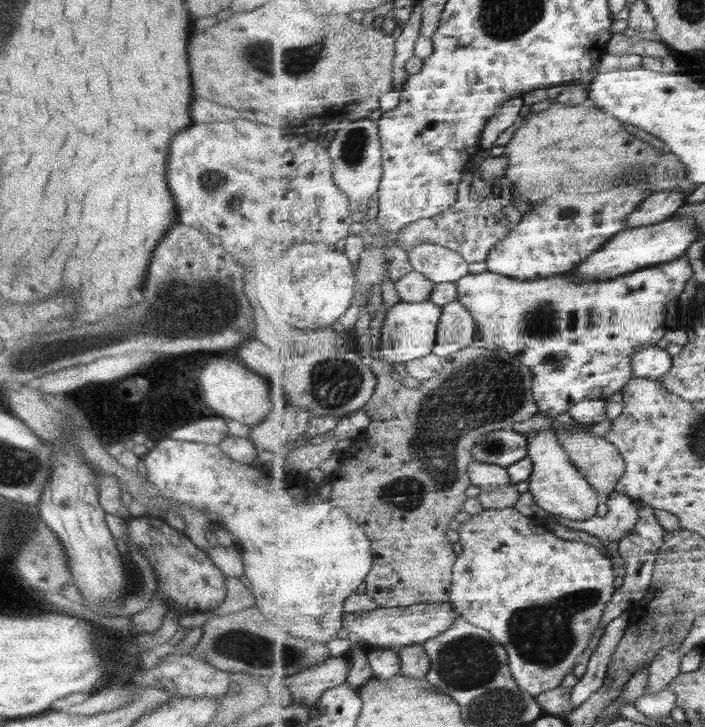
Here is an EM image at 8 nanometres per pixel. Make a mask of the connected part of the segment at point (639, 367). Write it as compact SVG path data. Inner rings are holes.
M641 345L632 356L635 377L659 379L671 368L671 354L657 345Z

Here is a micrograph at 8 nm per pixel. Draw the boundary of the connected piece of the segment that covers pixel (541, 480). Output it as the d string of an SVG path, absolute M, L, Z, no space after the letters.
M538 431L528 436L528 457L534 464L534 471L529 480L529 491L536 504L550 515L568 518L572 521L584 521L597 516L597 508L602 501L584 474L579 472L571 460L567 449L560 443L557 432Z

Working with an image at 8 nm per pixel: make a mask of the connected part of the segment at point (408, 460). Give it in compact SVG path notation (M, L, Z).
M476 343L471 347L442 358L442 363L444 366L443 372L429 380L421 381L420 387L416 389L405 387L397 380L392 381L385 370L379 371L375 394L364 406L364 409L368 411L372 418L372 423L367 427L365 434L355 439L348 449L340 453L339 466L335 467L333 472L325 478L332 488L330 503L336 505L337 508L343 509L349 516L353 516L352 520L356 521L365 530L365 534L373 542L373 557L376 559L373 562L372 571L367 576L366 594L371 596L379 607L383 608L408 607L419 603L429 604L430 602L450 602L454 567L457 564L458 556L453 552L453 542L449 540L447 532L449 532L451 522L455 521L455 516L459 512L464 512L465 503L469 499L465 496L465 490L472 484L468 466L474 460L473 447L489 432L509 429L515 422L529 420L529 418L535 416L535 413L540 412L538 402L534 399L534 392L532 391L534 374L518 358L512 356L505 349L500 348L498 351L497 349L486 350L482 343Z

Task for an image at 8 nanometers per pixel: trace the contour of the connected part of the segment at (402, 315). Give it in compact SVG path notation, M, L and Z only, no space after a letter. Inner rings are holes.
M399 301L386 313L381 330L380 356L383 365L389 362L406 363L433 353L437 342L437 328L443 314L442 306L431 301L409 303Z

